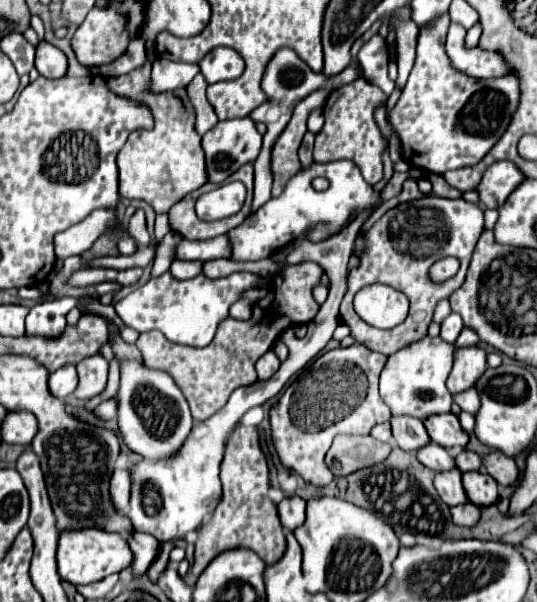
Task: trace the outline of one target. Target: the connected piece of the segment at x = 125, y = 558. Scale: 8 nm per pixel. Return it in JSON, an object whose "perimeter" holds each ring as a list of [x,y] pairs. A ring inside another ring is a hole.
{"perimeter":[[[95,527],[59,533],[57,569],[61,579],[67,579],[73,585],[87,585],[87,583],[101,581],[103,577],[119,573],[125,567],[129,567],[131,561],[133,561],[133,553],[127,547],[127,541],[117,533],[99,531]]]}

